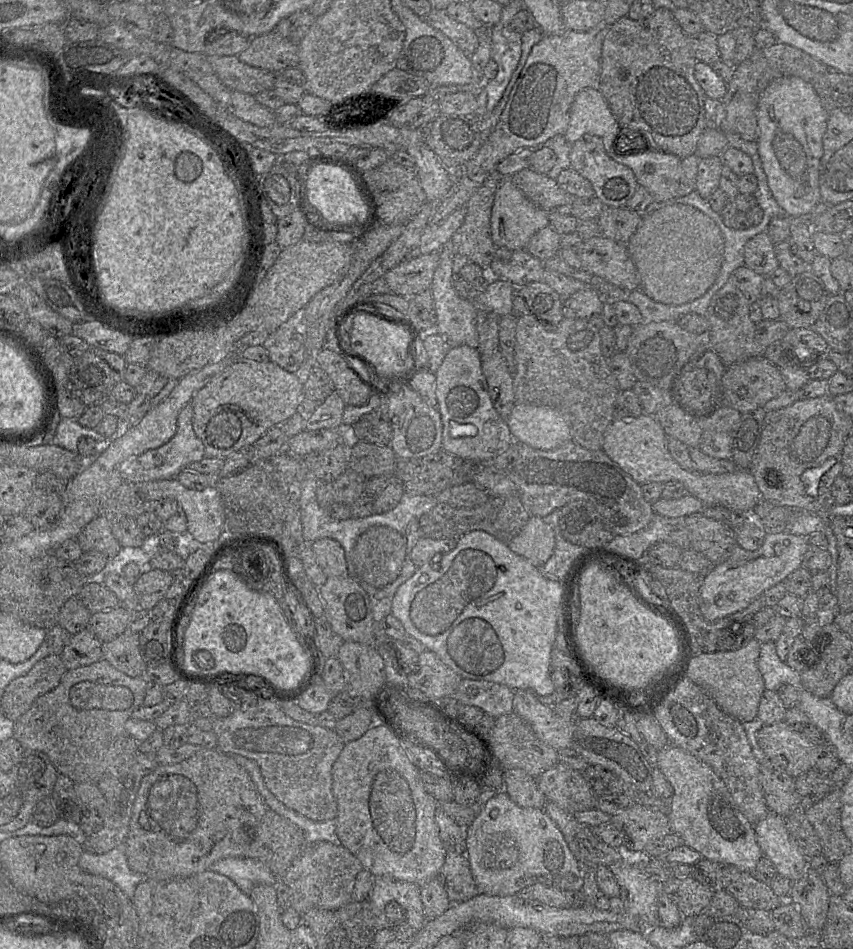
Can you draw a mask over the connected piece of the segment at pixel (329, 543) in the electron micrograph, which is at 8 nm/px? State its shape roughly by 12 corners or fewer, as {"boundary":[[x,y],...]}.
{"boundary":[[321,538],[310,547],[327,576],[348,577],[344,550]]}

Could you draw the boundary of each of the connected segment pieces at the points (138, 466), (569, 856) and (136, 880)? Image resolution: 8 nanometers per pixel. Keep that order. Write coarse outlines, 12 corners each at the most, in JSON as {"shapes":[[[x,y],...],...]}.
{"shapes":[[[193,407],[180,411],[167,443],[123,464],[123,480],[176,478],[205,456]],[[497,791],[466,831],[478,892],[582,890],[544,809]],[[123,847],[83,850],[83,871],[113,882],[131,900],[144,879],[129,867]]]}

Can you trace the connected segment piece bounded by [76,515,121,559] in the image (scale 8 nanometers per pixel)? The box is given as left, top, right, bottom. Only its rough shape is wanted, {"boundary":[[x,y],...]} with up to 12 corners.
{"boundary":[[98,515],[76,540],[83,552],[114,558],[121,545],[109,518]]}

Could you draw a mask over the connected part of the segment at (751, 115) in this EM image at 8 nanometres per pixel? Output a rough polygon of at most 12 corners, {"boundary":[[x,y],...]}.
{"boundary":[[784,43],[734,67],[722,99],[727,136],[756,141],[757,107],[773,81],[829,71]]}

